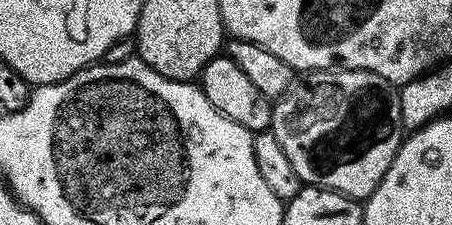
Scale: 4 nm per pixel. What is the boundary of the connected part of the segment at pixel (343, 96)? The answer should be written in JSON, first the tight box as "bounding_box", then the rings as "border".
{"bounding_box":[270,68,404,200],"border":[[[331,68],[328,70],[315,70],[299,77],[291,86],[288,93],[274,102],[274,115],[270,121],[276,140],[280,140],[280,148],[288,155],[288,160],[292,163],[292,168],[296,168],[296,176],[300,176],[303,184],[308,186],[319,186],[321,190],[335,190],[338,194],[344,194],[347,198],[355,200],[365,200],[380,184],[380,180],[388,172],[392,160],[398,154],[399,148],[404,141],[404,127],[400,116],[400,100],[395,83],[384,80],[384,76],[373,74],[367,70],[343,70],[341,68]]]}

